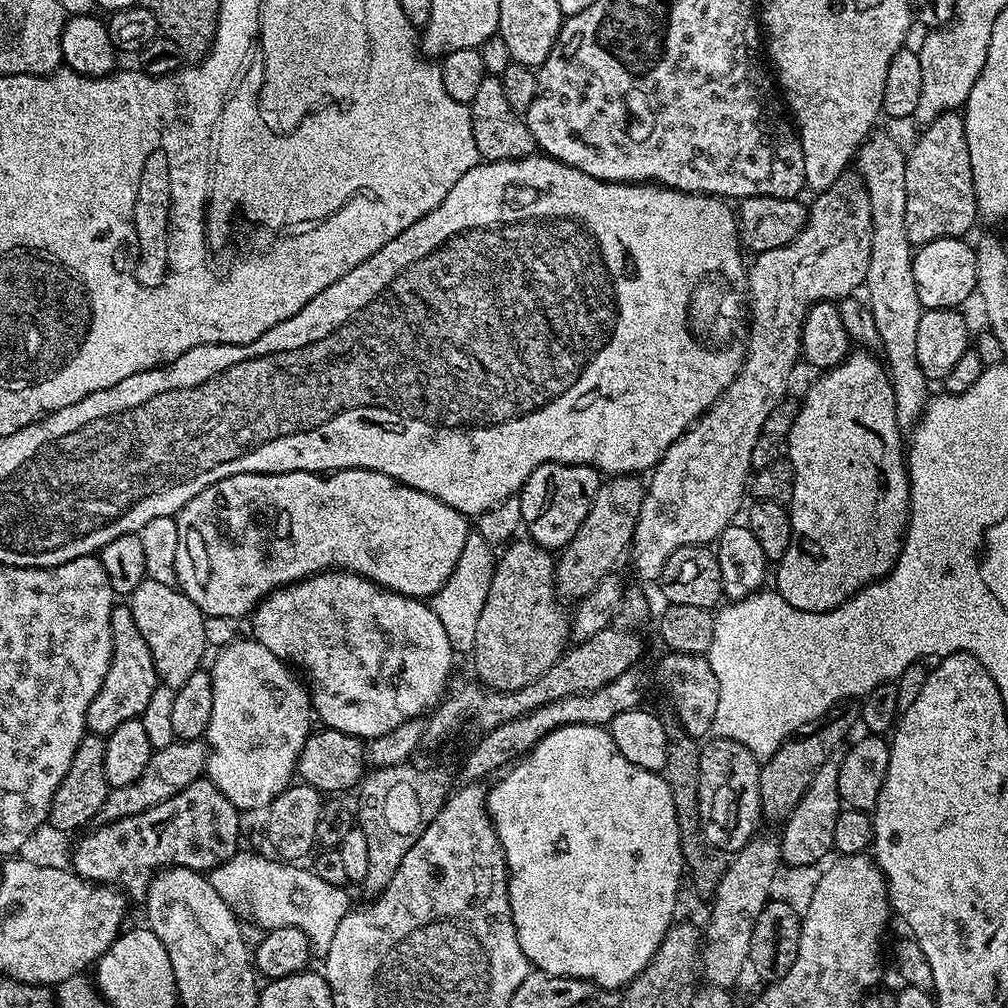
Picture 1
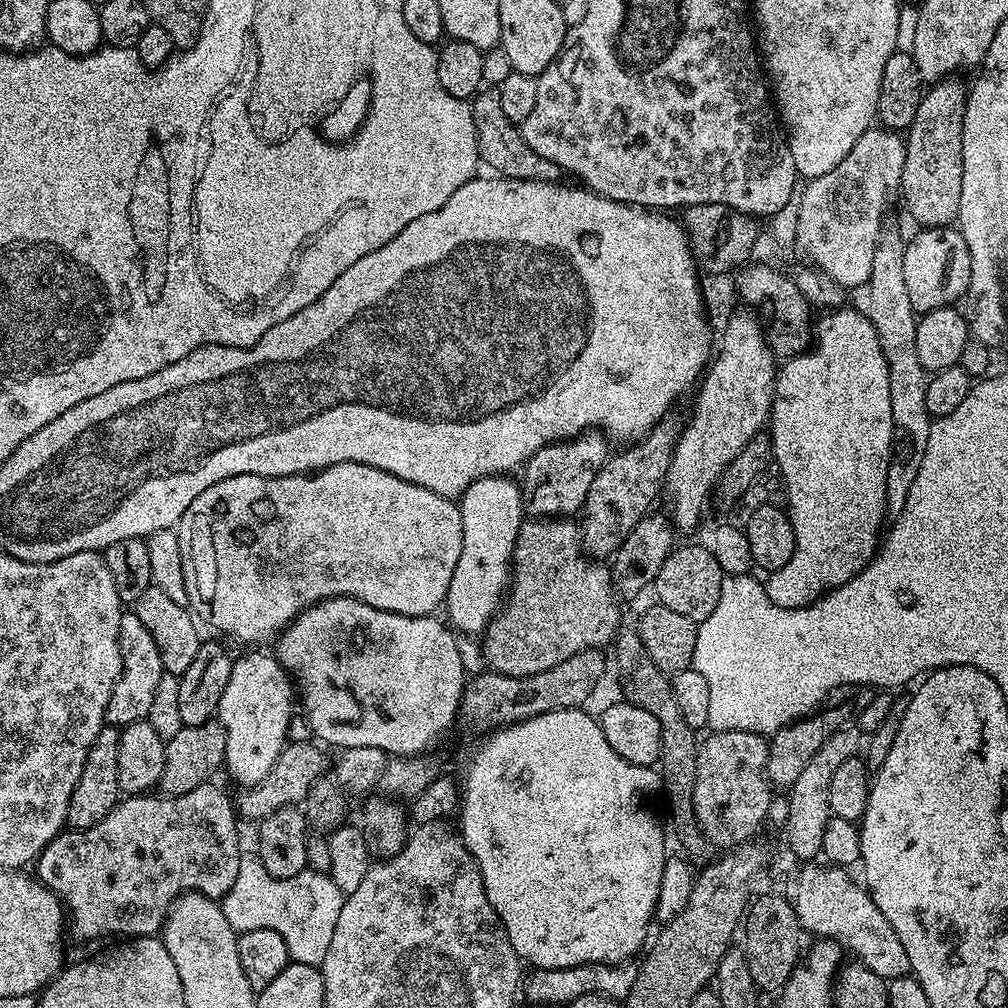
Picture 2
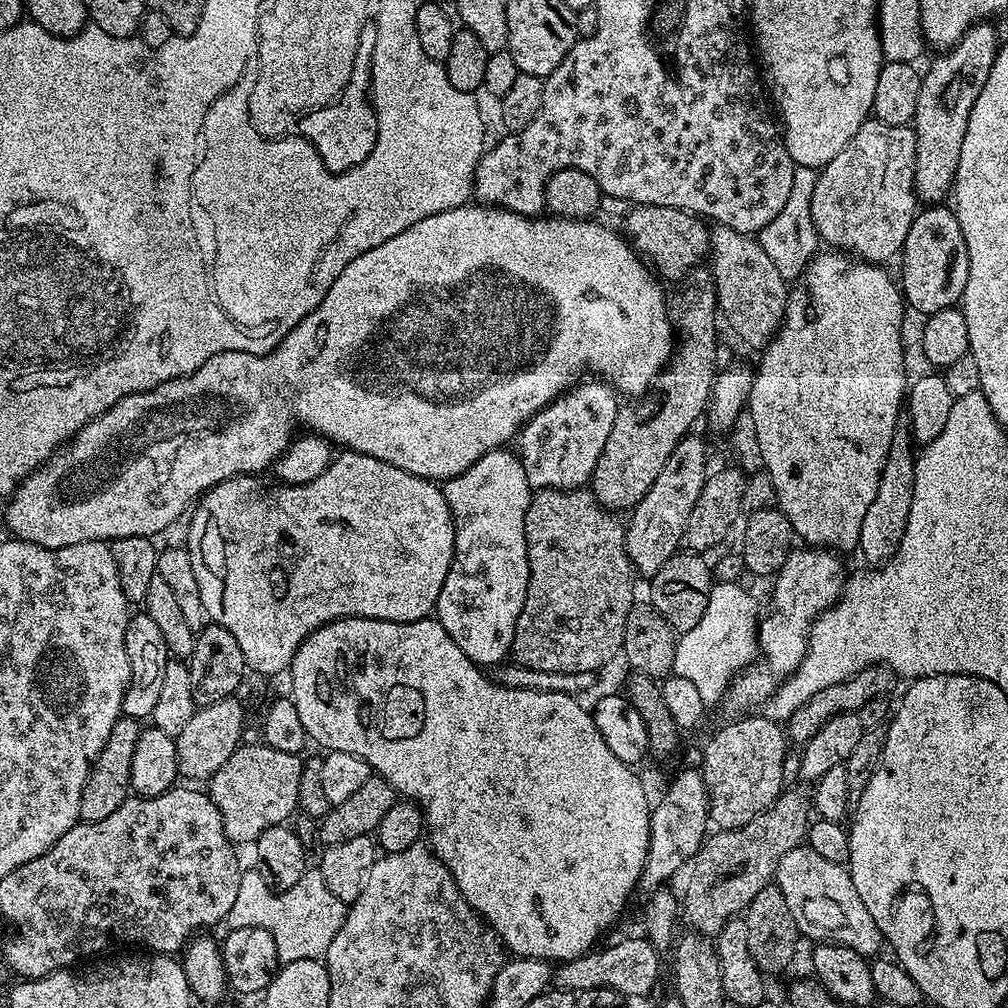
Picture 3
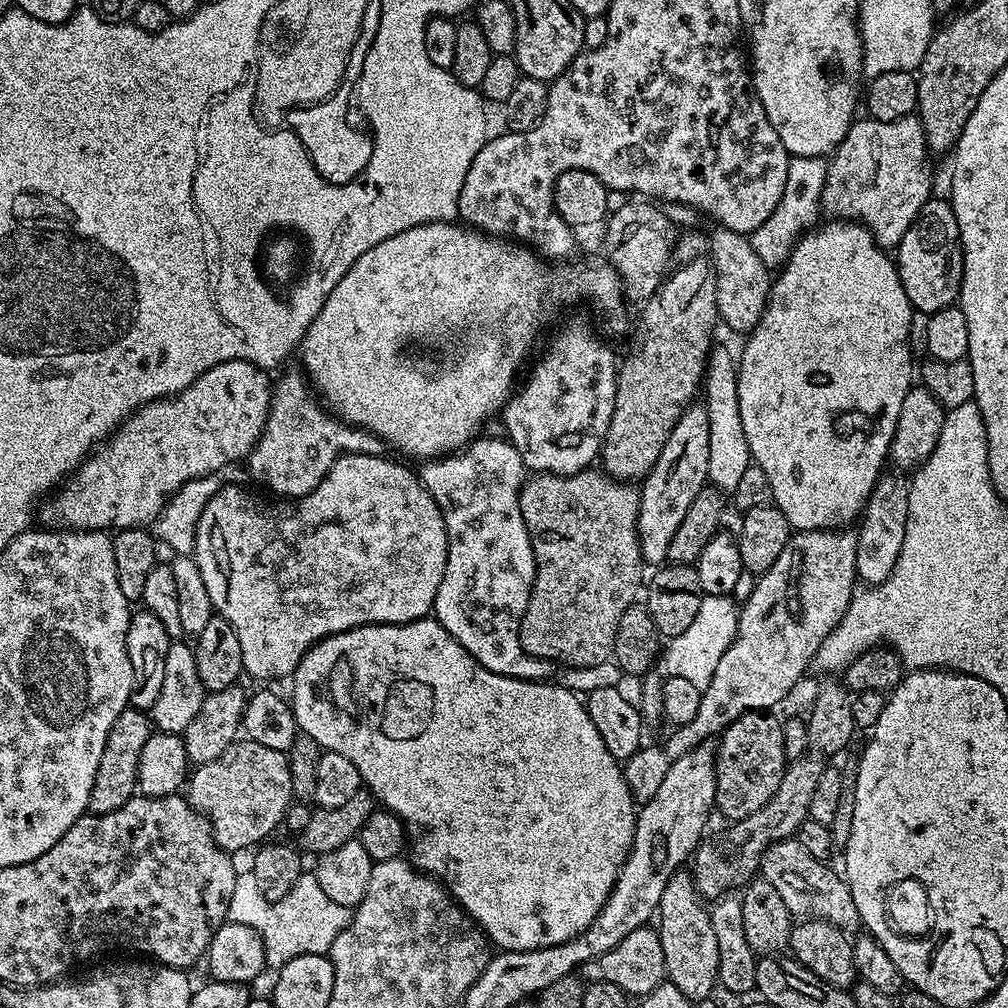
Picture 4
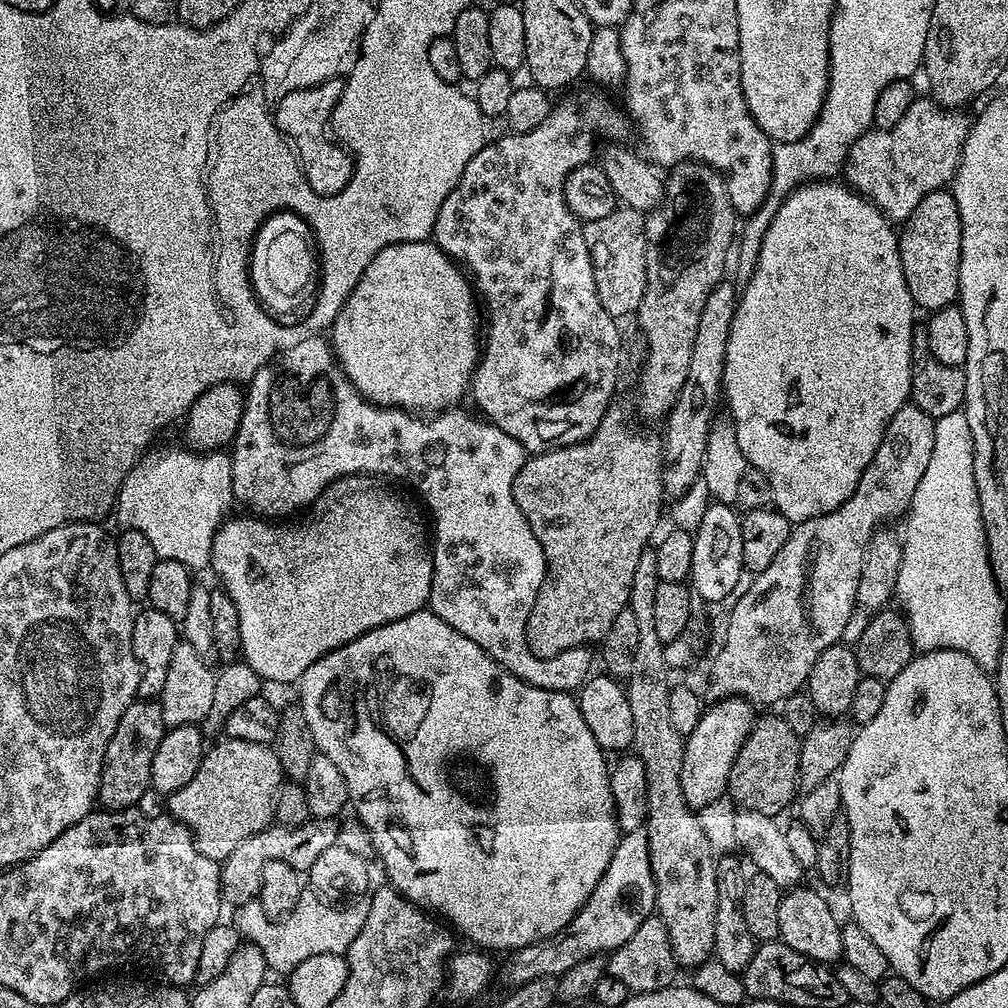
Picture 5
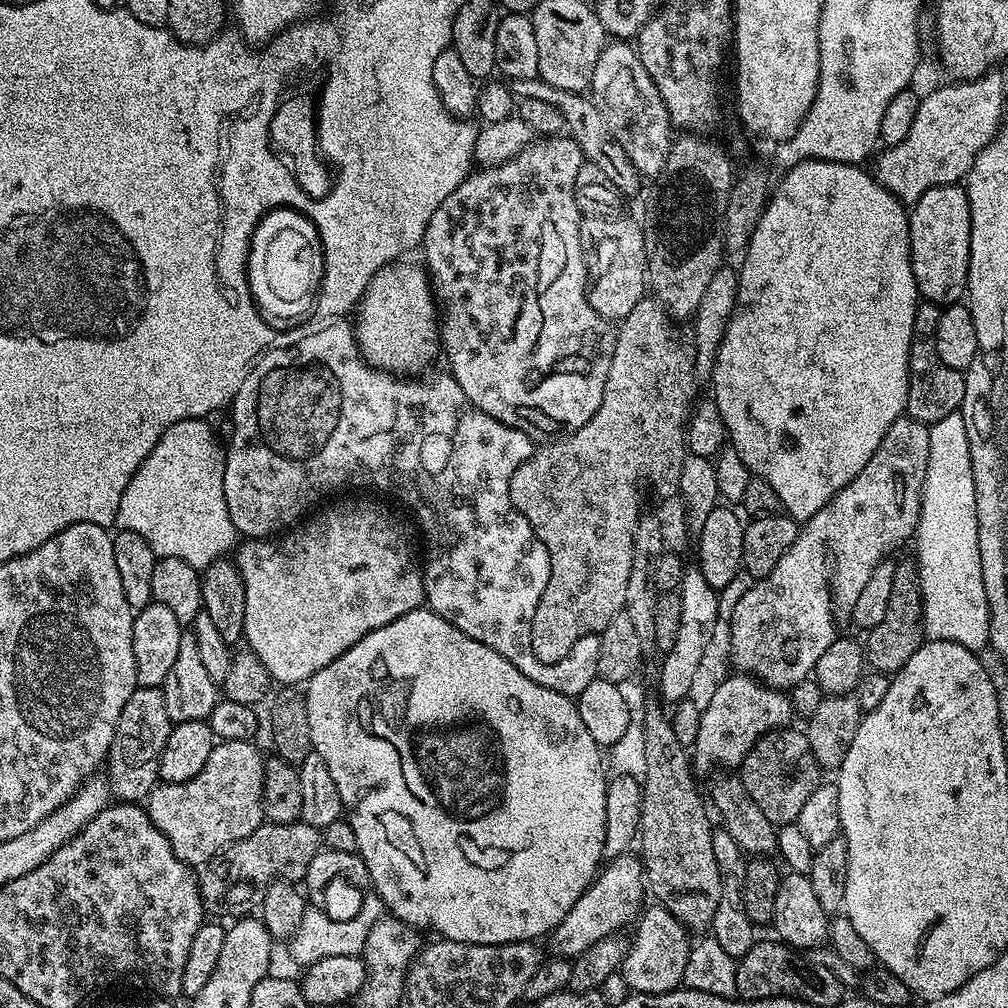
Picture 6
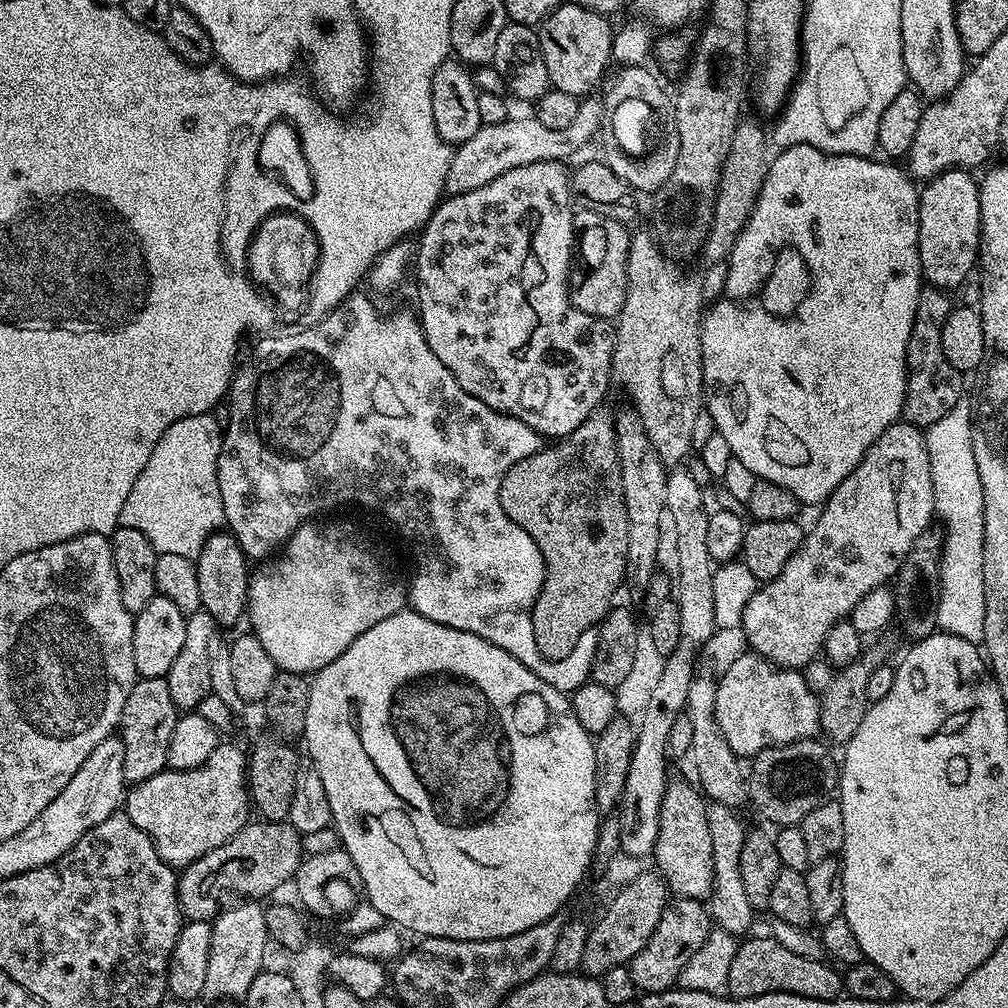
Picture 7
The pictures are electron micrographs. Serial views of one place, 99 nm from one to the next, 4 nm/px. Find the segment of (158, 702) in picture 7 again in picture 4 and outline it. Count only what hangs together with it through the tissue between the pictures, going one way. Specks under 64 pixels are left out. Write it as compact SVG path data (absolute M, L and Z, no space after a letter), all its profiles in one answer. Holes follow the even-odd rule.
M127 707L118 714L114 726L110 726L110 738L106 738L106 750L102 750L102 762L98 762L98 774L94 774L94 786L90 790L88 812L101 816L110 814L137 795L136 779L138 778L138 758L142 758L142 746L150 738L154 725L147 711Z

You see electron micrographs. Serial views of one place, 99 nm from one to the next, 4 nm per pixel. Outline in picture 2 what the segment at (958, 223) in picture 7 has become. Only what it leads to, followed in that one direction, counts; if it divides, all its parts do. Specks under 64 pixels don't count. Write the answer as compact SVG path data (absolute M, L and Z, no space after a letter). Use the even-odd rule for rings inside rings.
M956 226L920 228L917 233L913 240L909 239L905 243L902 258L902 266L906 270L906 290L910 293L910 306L918 314L939 308L951 308L965 299L970 286L970 250L966 246L966 238L962 238L960 229Z

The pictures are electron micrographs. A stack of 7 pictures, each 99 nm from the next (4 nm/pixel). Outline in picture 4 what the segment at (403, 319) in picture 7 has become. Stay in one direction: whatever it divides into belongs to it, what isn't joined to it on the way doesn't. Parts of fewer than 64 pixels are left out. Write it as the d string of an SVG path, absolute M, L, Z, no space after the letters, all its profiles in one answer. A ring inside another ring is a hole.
M303 371L288 372L272 389L272 404L268 408L268 420L260 435L260 440L252 448L252 453L246 457L246 465L252 471L252 476L260 484L269 488L269 493L280 498L299 498L310 494L326 478L330 466L339 456L346 452L379 456L382 452L382 441L362 428L353 428L337 418L325 405L310 391ZM477 438L459 452L427 461L418 472L424 488L440 507L448 535L446 574L442 574L442 586L438 586L434 618L486 670L515 680L544 682L554 671L552 661L531 656L520 641L522 618L536 577L532 539L528 537L520 509L520 489L524 487L526 469L518 450L507 439L484 439Z

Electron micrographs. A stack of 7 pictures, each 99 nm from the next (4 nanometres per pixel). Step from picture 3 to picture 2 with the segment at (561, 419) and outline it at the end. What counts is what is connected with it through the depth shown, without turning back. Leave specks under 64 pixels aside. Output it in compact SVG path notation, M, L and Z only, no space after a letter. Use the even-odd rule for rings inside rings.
M589 430L571 440L558 440L538 450L522 468L525 513L532 518L575 517L584 507L586 494L590 494L590 482L594 482L597 467L609 458L607 443L603 432Z

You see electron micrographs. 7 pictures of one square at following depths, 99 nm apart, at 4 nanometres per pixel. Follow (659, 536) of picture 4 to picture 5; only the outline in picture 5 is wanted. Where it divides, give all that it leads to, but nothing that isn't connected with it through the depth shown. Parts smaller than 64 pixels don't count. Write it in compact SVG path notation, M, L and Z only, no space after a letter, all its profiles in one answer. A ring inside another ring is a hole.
M721 281L702 308L701 321L698 322L694 336L693 353L690 354L690 366L686 370L686 382L682 382L682 390L666 417L668 429L662 432L662 443L664 494L668 498L679 498L686 494L688 488L701 479L704 470L708 431L712 429L713 419L717 415L716 403L722 400L726 346L729 345L730 326L733 324L738 299L737 288L729 282Z

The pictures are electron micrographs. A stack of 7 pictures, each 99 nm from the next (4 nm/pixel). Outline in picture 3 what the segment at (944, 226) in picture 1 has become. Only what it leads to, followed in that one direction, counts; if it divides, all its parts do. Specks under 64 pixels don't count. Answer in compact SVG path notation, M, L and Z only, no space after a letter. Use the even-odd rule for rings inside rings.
M981 22L968 28L953 48L941 51L937 55L940 57L928 69L923 69L914 121L914 182L917 197L925 205L939 205L943 201L940 199L953 191L958 154L962 154L962 138L966 138L966 122L970 122L970 110L974 110L974 102L978 102L982 86L986 86L990 66L994 66L996 51L1002 43L994 25L992 22Z

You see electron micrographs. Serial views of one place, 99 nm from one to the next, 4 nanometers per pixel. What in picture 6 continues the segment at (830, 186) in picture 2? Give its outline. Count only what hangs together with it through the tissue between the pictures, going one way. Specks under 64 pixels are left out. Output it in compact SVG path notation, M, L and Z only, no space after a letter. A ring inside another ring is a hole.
M993 70L976 80L948 82L945 88L936 88L921 99L918 114L914 116L914 126L902 142L885 147L880 157L877 155L874 175L878 183L890 194L894 194L905 205L915 204L926 190L943 184L960 184L974 166L976 155L992 141L1001 127L1000 115L1004 112L1004 76L1000 70Z

